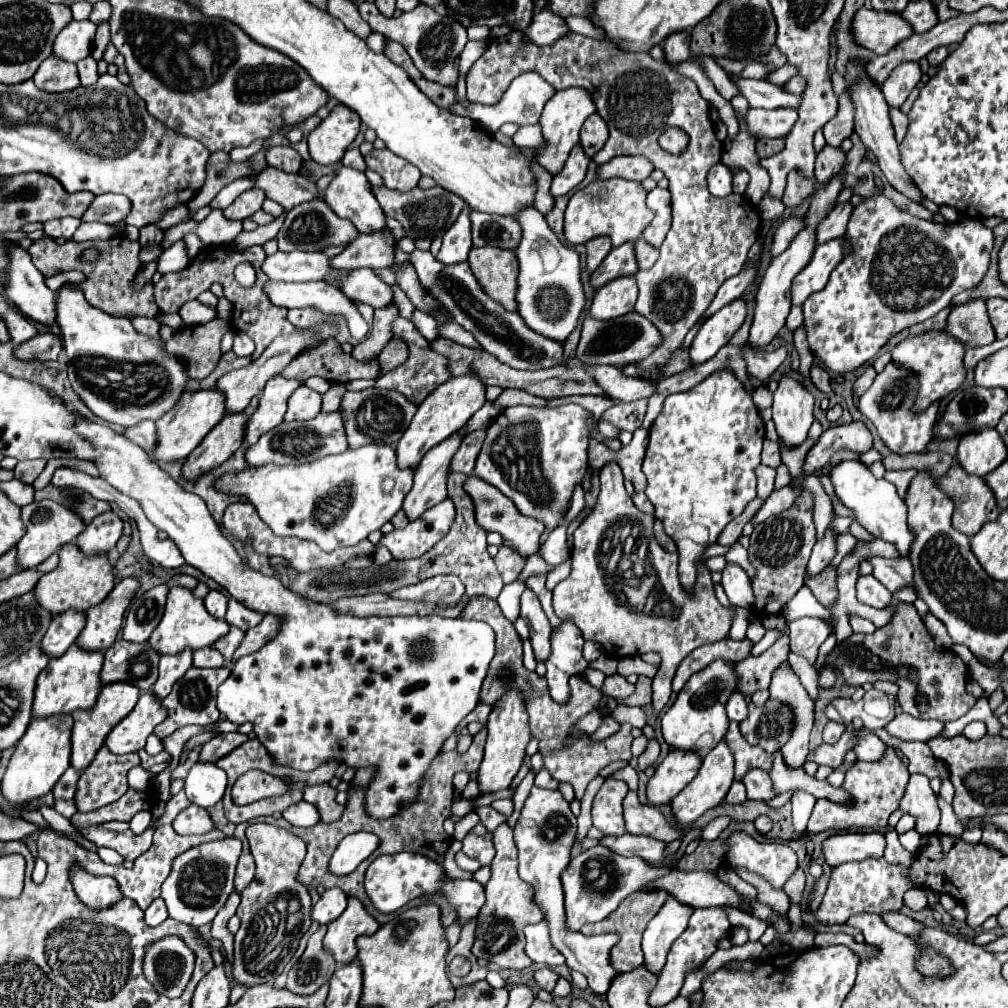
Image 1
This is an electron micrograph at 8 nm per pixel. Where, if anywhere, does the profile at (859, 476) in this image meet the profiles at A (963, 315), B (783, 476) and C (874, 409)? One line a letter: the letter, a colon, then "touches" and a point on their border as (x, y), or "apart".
A: apart
B: apart
C: apart

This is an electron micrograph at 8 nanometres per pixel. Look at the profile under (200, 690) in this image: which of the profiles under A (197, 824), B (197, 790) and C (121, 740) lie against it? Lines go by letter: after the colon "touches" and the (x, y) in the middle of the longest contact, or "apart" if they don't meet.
A: apart
B: apart
C: touches (165, 716)

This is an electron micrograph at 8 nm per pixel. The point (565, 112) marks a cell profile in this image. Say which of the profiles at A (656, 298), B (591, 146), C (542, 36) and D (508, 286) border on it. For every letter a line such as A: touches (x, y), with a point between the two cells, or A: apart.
A: touches (585, 91)
B: touches (582, 125)
C: apart
D: apart

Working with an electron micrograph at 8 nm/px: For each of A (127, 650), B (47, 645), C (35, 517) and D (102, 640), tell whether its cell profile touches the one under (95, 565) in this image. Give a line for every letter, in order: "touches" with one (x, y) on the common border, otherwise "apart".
A: apart
B: touches (69, 610)
C: touches (66, 544)
D: touches (102, 600)

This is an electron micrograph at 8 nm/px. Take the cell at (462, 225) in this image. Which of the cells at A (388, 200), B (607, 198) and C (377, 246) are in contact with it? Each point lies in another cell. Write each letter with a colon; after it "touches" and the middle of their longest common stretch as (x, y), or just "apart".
A: touches (454, 221)
B: apart
C: apart

